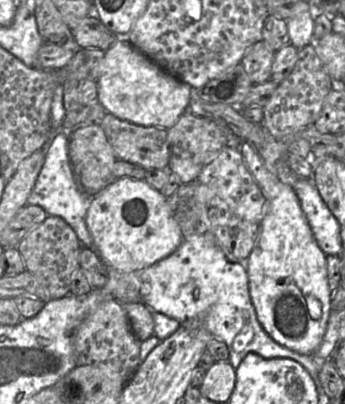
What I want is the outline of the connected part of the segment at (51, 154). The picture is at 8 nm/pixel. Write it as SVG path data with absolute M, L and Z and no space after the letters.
M65 134L58 135L45 152L45 162L28 196L27 204L39 205L48 215L63 218L75 231L83 246L95 249L92 235L86 224L88 204L92 197L94 196L87 196L78 189L68 155L68 137Z

